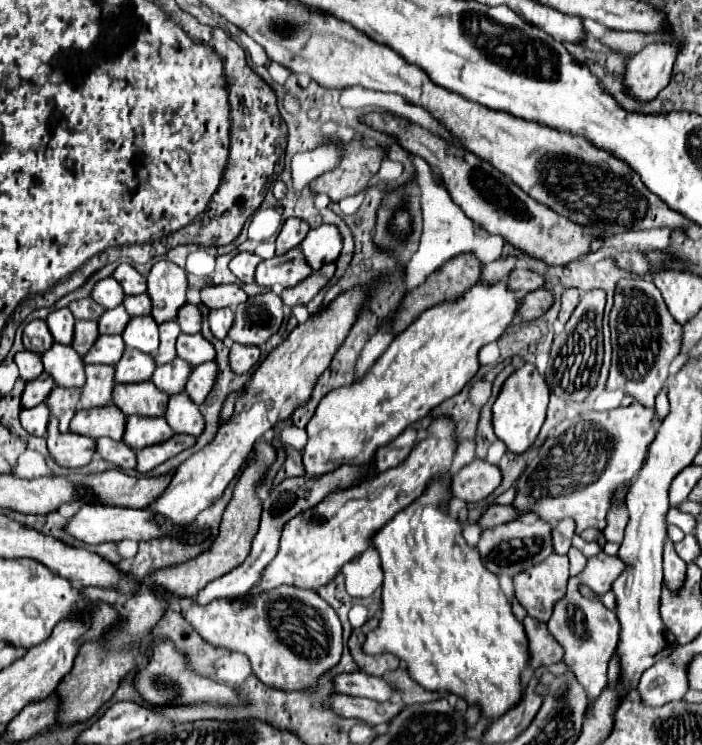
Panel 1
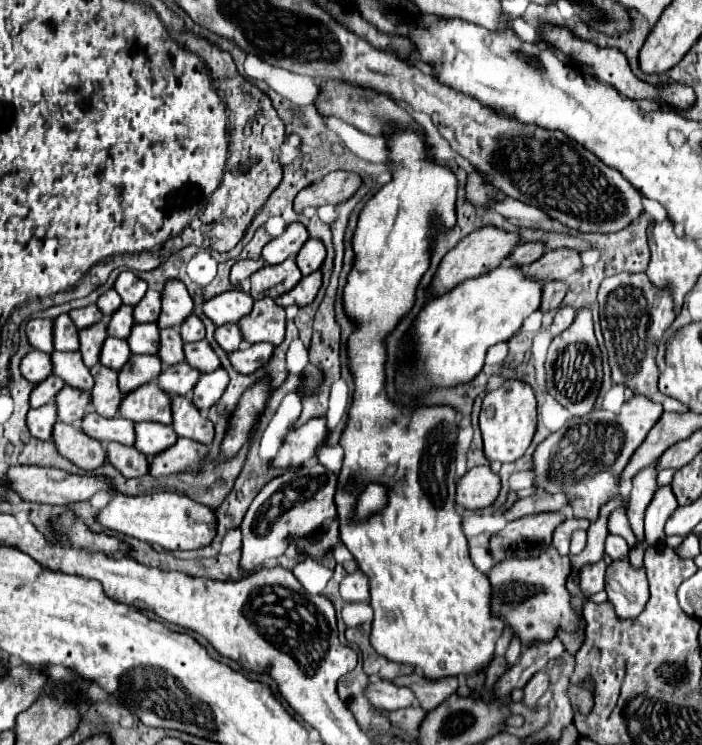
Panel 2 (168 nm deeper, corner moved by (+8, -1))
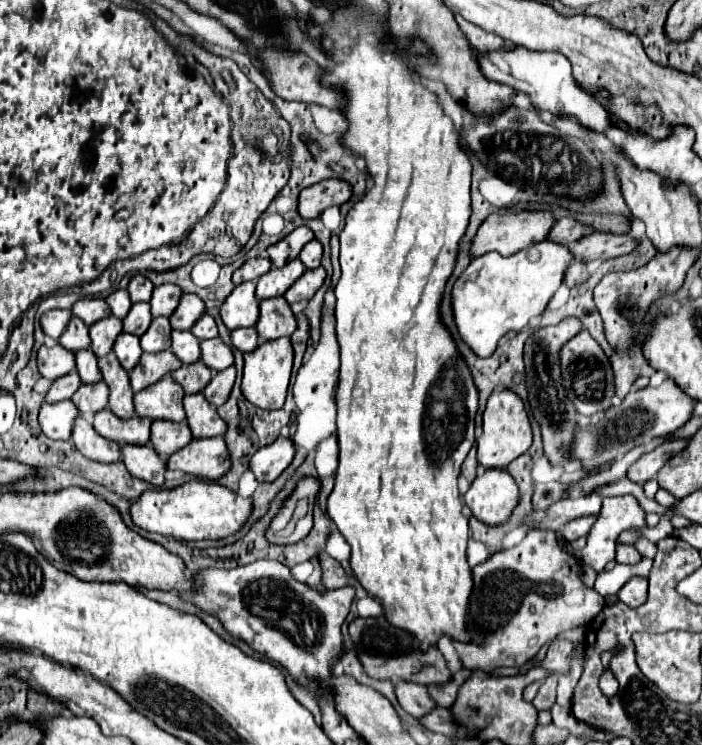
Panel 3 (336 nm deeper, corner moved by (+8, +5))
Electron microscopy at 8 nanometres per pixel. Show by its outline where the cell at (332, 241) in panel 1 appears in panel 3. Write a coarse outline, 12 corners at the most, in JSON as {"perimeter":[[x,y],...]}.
{"perimeter":[[316,239],[304,245],[300,261],[306,269],[320,267],[322,245]]}

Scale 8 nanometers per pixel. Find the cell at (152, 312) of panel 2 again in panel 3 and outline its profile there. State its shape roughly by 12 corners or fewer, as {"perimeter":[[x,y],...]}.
{"perimeter":[[176,285],[154,289],[150,305],[154,317],[170,317],[180,303]]}

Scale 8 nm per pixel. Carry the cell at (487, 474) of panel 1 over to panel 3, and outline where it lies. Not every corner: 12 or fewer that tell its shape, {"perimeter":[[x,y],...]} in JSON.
{"perimeter":[[486,469],[464,503],[478,521],[500,527],[518,505],[506,469]]}

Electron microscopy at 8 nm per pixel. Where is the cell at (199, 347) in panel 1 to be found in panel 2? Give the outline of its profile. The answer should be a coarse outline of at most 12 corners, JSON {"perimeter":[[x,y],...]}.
{"perimeter":[[208,341],[186,343],[188,365],[210,373],[220,367]]}

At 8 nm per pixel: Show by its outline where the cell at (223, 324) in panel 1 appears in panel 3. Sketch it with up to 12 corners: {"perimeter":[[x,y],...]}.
{"perimeter":[[254,327],[230,333],[234,347],[250,353],[260,345]]}

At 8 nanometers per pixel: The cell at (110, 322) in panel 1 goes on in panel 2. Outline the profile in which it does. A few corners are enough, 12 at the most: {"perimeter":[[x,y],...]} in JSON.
{"perimeter":[[120,305],[108,321],[108,335],[126,339],[134,325],[132,307]]}

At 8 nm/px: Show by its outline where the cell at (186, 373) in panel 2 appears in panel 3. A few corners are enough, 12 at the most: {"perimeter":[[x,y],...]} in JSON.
{"perimeter":[[202,361],[182,365],[172,377],[186,393],[202,393],[212,369]]}

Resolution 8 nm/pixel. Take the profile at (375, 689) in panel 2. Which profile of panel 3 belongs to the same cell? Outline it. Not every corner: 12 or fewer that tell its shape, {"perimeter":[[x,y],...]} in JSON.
{"perimeter":[[396,683],[402,709],[416,719],[436,709],[428,689],[418,683]]}

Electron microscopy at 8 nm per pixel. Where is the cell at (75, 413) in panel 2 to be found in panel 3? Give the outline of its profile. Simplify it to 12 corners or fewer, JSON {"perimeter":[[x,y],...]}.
{"perimeter":[[104,381],[82,385],[72,401],[80,413],[108,407]]}

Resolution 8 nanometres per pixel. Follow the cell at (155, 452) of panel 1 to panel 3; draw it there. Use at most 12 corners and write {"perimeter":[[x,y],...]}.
{"perimeter":[[222,437],[194,439],[168,469],[218,481],[228,473]]}

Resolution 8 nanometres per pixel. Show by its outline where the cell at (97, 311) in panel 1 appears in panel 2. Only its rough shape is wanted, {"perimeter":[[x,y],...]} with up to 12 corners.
{"perimeter":[[96,305],[72,309],[68,315],[78,329],[102,319]]}

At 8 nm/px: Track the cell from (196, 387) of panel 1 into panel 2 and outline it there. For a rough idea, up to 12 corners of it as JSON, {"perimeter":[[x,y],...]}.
{"perimeter":[[220,367],[200,375],[192,403],[206,415],[228,385]]}

